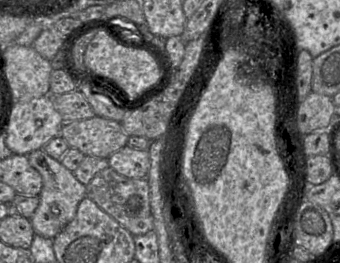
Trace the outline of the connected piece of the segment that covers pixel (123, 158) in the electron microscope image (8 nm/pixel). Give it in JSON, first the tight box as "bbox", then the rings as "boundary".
{"bbox":[108,145,151,178],"boundary":[[[128,145],[112,154],[108,161],[109,167],[128,178],[146,178],[151,166],[149,150]]]}

